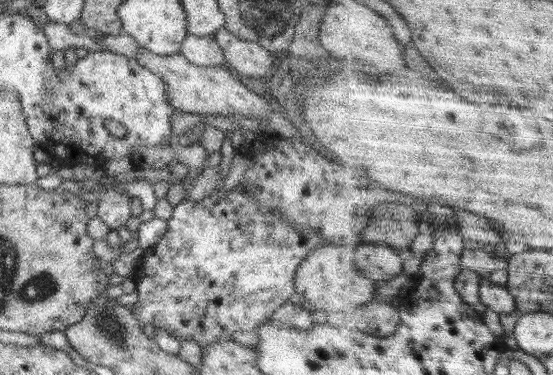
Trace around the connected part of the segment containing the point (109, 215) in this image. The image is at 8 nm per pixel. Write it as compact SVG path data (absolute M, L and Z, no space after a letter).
M107 187L107 194L99 196L97 202L97 216L110 230L116 231L132 218L130 208L130 197L126 192L118 191Z

